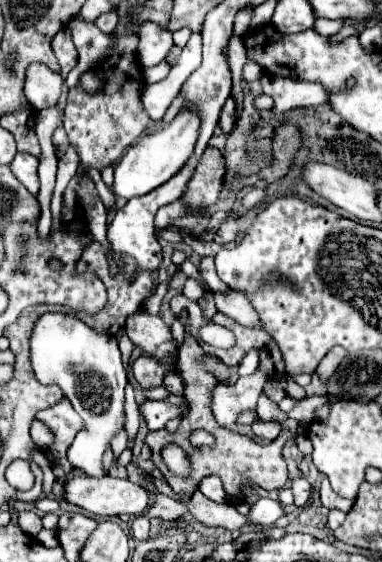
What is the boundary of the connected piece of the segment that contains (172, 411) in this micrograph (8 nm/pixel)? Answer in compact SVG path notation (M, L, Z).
M180 394L180 396L170 396L166 400L158 400L158 402L148 400L144 406L140 406L140 412L144 414L150 430L160 430L166 426L168 420L180 418L184 406L186 406L186 402L184 402L184 396Z

